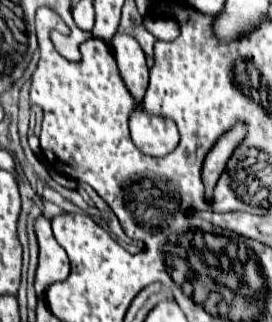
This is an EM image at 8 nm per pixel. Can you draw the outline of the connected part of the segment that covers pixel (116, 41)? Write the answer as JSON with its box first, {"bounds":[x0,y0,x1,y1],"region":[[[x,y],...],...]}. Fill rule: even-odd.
{"bounds":[111,33,149,99],"region":[[[117,33],[111,39],[111,49],[117,59],[117,67],[127,89],[135,95],[135,99],[141,99],[149,83],[149,69],[145,65],[145,53],[139,41],[131,35]]]}

